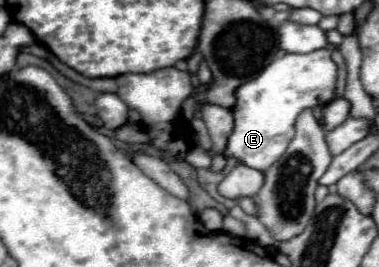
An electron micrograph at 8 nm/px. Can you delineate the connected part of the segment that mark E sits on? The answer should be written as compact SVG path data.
M327 48L315 50L311 54L285 54L281 58L272 60L267 68L261 70L259 76L255 76L251 82L245 82L243 86L239 86L239 90L235 90L235 106L231 108L235 126L233 126L233 132L229 134L227 144L221 154L225 158L235 158L237 164L243 162L243 166L251 166L259 172L267 172L267 166L271 166L271 162L275 162L275 158L279 158L279 154L283 154L283 150L287 150L291 138L295 136L297 114L305 108L313 108L317 104L321 104L321 106L329 104L333 100L335 80L337 80L337 66L331 60L331 52Z

